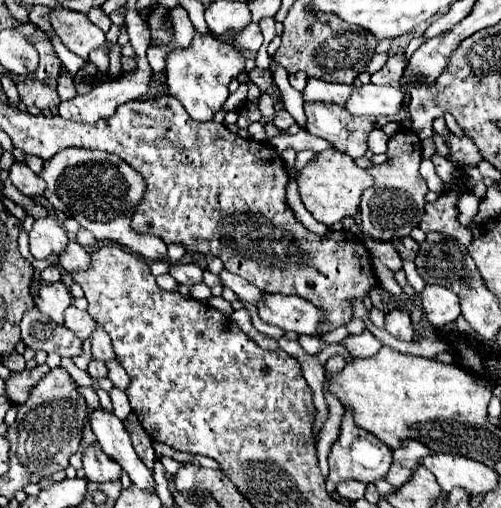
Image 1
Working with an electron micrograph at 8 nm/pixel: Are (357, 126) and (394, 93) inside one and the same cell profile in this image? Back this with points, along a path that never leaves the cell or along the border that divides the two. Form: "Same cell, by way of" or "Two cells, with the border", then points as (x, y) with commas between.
Two cells, with the border (343, 106), (343, 108), (346, 108), (346, 111), (350, 112), (350, 115), (375, 118), (396, 115), (402, 110)

